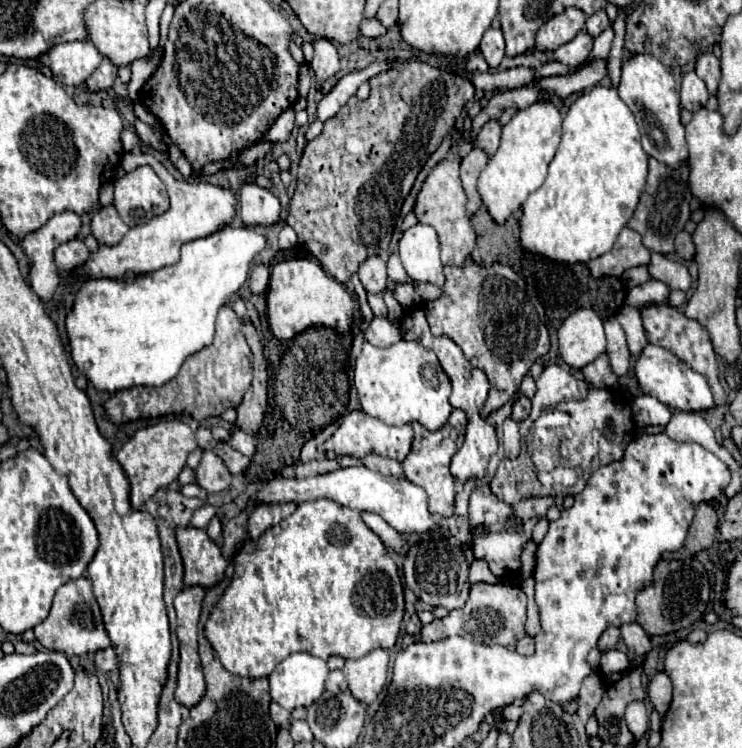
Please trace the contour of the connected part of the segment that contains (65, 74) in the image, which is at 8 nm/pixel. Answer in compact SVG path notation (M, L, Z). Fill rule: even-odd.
M89 40L57 44L49 50L49 68L63 86L81 86L99 68L101 60L103 56Z

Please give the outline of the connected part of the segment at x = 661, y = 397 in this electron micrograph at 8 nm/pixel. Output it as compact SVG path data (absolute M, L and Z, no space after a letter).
M647 344L639 352L639 356L635 360L635 378L645 394L657 398L661 404L669 406L671 410L705 412L715 406L707 380L699 372L691 370L685 362L681 362L673 352L661 348L661 346Z

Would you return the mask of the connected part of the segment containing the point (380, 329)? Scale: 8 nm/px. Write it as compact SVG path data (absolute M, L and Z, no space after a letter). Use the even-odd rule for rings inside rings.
M373 318L373 322L369 324L369 328L365 330L365 340L373 346L391 346L397 340L401 340L401 330L391 324L387 318Z

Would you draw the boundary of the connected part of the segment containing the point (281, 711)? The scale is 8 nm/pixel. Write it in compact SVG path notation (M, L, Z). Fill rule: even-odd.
M271 702L269 706L271 710L271 718L279 728L289 728L289 720L291 720L291 712L287 712L285 708L281 708L277 702Z

